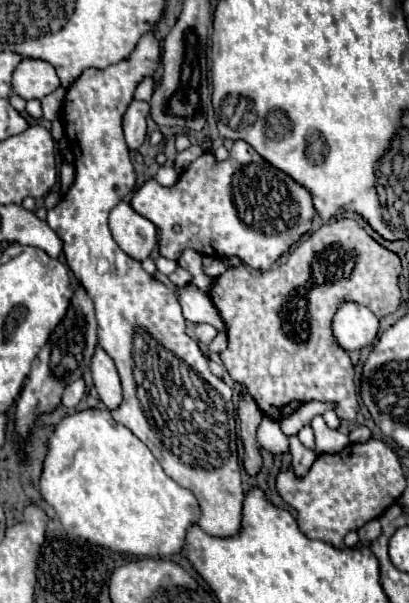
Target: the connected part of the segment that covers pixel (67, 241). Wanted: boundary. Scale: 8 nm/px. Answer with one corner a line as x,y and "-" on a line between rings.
146,33
128,59
110,65
106,69
86,69
70,87
64,99
62,115
68,145
74,153
76,179
72,187
62,195
60,203
48,211
46,223
64,241
64,257
80,285
86,289
94,303
98,319
98,345
112,357
120,373
124,401
112,411
112,417
128,427
160,461
162,469
178,485
190,489
200,503
202,517
200,529
212,537
232,537
242,527
244,491
240,481
240,465
236,455
236,431
234,431
234,403
232,389
212,375
208,369
208,357
200,351
198,343
184,331
186,321
182,317
180,303
174,291
160,281
154,281
140,265
140,261
128,257
112,239
108,227
108,213
128,193
136,189
136,171
132,165
130,149
122,133
122,115
132,101
132,93
144,75
152,75
160,65
160,47
152,33

